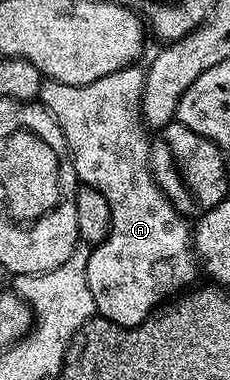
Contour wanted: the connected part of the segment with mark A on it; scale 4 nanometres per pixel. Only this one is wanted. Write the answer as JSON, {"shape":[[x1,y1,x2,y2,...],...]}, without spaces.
{"shape":[[132,65,97,81,89,81,89,85,65,85,56,79,47,79,41,85,38,97,38,102,47,108,57,125,61,125,80,184,97,189,97,193,109,201,113,225,109,229,109,237,91,247,87,276,96,312,122,327,141,325,141,321,151,316,156,307,190,288,196,282,195,271,197,275,192,224,168,201,151,175,151,139,141,114,144,74,142,66]]}

